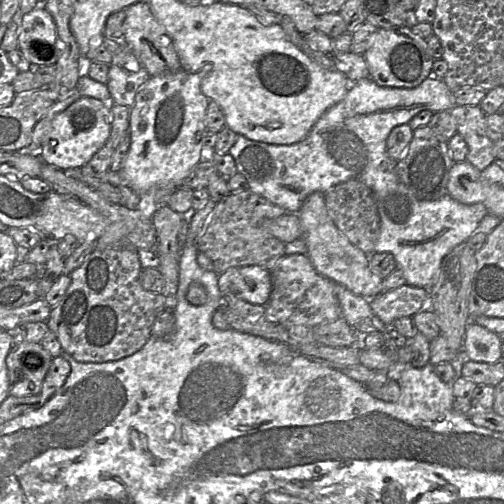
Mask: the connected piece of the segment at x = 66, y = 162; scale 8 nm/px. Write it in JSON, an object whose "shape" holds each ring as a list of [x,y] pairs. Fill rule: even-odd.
{"shape":[[[82,96],[54,117],[36,153],[44,163],[61,170],[80,169],[108,140],[111,133],[111,121],[112,114],[108,104],[98,99]]]}

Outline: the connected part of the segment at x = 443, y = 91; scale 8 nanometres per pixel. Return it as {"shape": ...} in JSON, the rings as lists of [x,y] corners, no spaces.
{"shape":[[[432,74],[415,88],[382,87],[369,77],[350,83],[344,99],[327,110],[300,142],[291,145],[267,144],[237,134],[228,154],[235,160],[237,173],[246,178],[248,190],[265,197],[289,213],[297,213],[311,193],[320,191],[325,194],[332,187],[349,180],[360,181],[372,190],[381,220],[380,234],[374,247],[375,252],[387,252],[393,255],[397,267],[402,270],[406,279],[406,284],[370,299],[374,314],[386,326],[392,326],[396,319],[412,317],[428,306],[428,290],[436,281],[444,257],[457,245],[467,242],[488,213],[482,203],[467,205],[449,195],[432,201],[417,199],[400,182],[396,174],[397,161],[387,154],[386,142],[393,128],[408,124],[421,111],[428,110],[434,113],[450,111],[455,105],[457,104],[453,92],[447,87],[444,79],[439,79]]]}

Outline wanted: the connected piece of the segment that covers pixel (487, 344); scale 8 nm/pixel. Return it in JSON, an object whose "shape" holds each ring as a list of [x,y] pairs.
{"shape":[[[471,321],[465,331],[462,359],[494,364],[502,358],[499,335]]]}

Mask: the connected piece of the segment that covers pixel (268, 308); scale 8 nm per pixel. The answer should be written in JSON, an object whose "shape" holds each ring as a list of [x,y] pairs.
{"shape":[[[306,254],[284,256],[270,271],[272,290],[265,305],[265,318],[281,324],[314,327],[342,318],[339,300],[334,293],[335,283],[319,274]]]}

